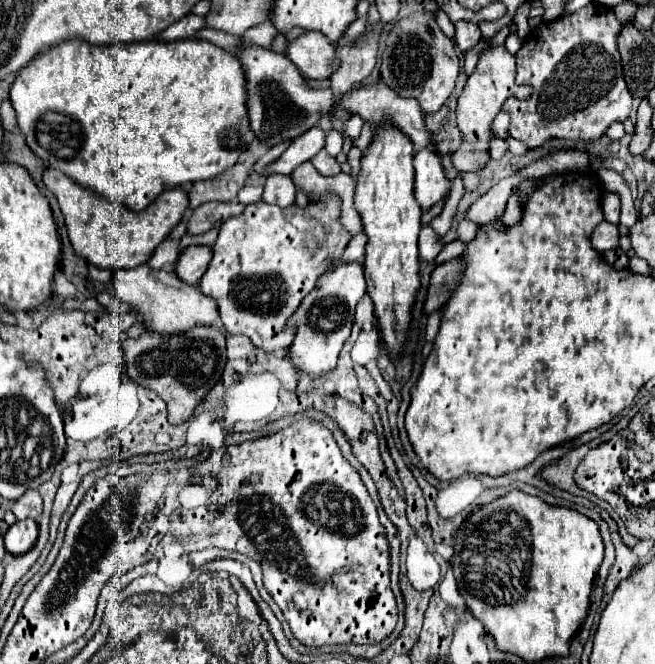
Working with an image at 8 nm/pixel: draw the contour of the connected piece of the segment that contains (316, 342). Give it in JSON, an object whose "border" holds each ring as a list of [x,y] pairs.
{"border":[[[340,264],[334,272],[326,272],[318,278],[318,286],[306,296],[300,304],[298,312],[290,316],[290,328],[296,330],[294,342],[286,348],[286,358],[296,368],[298,374],[306,374],[310,378],[322,378],[334,372],[338,354],[350,338],[350,330],[354,324],[354,310],[360,298],[366,292],[366,282],[362,274],[362,266],[358,264]]]}

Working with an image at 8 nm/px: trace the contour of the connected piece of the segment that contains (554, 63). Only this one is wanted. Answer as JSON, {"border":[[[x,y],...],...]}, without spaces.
{"border":[[[594,2],[574,14],[562,16],[560,20],[542,22],[536,26],[524,40],[522,48],[516,52],[516,84],[528,84],[534,94],[530,100],[508,96],[502,106],[510,112],[510,136],[524,142],[528,148],[536,148],[542,146],[548,138],[596,140],[608,130],[612,122],[624,122],[632,110],[632,94],[624,82],[622,56],[618,52],[618,32],[622,32],[622,24],[616,20],[614,12]]]}

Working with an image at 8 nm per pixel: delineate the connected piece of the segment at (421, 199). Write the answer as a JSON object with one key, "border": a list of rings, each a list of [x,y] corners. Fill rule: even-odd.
{"border":[[[430,148],[416,152],[414,170],[416,170],[414,196],[420,204],[420,208],[428,210],[438,200],[442,200],[448,192],[448,182],[446,182],[444,168],[440,164],[440,156]]]}

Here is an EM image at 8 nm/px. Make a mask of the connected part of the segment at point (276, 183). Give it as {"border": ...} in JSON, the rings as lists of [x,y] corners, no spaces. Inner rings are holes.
{"border":[[[272,174],[266,178],[264,184],[264,202],[266,204],[278,204],[282,208],[294,204],[296,198],[296,188],[290,180],[290,176],[282,174]]]}

